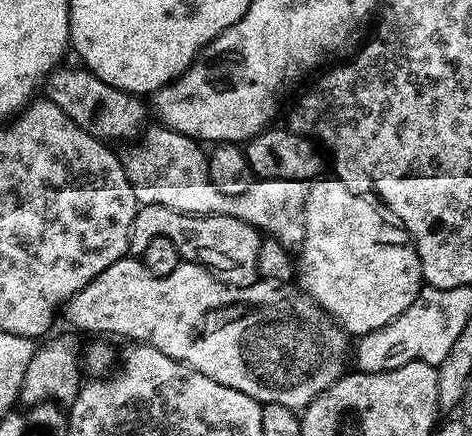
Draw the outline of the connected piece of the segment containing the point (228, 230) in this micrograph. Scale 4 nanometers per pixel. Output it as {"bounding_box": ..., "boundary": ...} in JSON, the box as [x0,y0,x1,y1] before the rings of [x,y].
{"bounding_box":[130,205,264,288],"boundary":[[[141,205],[132,222],[130,252],[144,253],[148,250],[149,243],[158,237],[170,239],[183,261],[204,265],[225,284],[243,288],[260,279],[257,259],[260,258],[260,246],[264,236],[248,222],[240,222],[240,218],[189,216],[187,212],[177,212],[168,206]]]}

